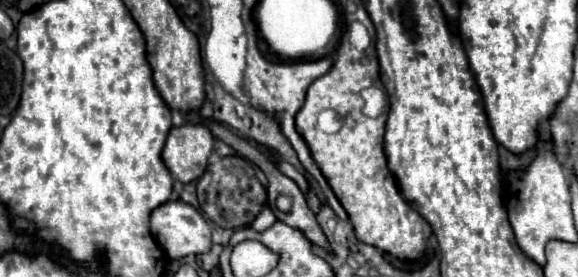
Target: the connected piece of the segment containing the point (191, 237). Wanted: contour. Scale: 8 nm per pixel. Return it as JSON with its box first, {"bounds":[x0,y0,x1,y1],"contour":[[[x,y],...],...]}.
{"bounds":[150,200,212,260],"contour":[[[168,200],[162,206],[158,206],[150,216],[150,232],[172,260],[180,260],[190,254],[198,256],[212,248],[210,228],[208,228],[206,220],[200,216],[200,212],[196,208],[192,208],[190,204],[184,204],[184,202]]]}

